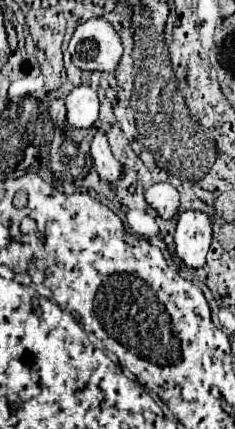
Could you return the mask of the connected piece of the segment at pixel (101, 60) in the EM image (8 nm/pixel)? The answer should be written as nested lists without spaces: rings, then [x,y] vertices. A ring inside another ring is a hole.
[[[93,17],[75,29],[69,53],[79,69],[113,71],[123,55],[121,35],[107,19]]]

